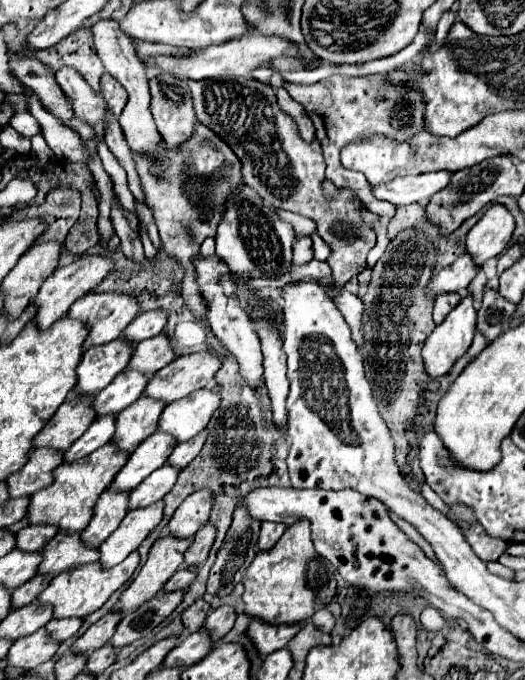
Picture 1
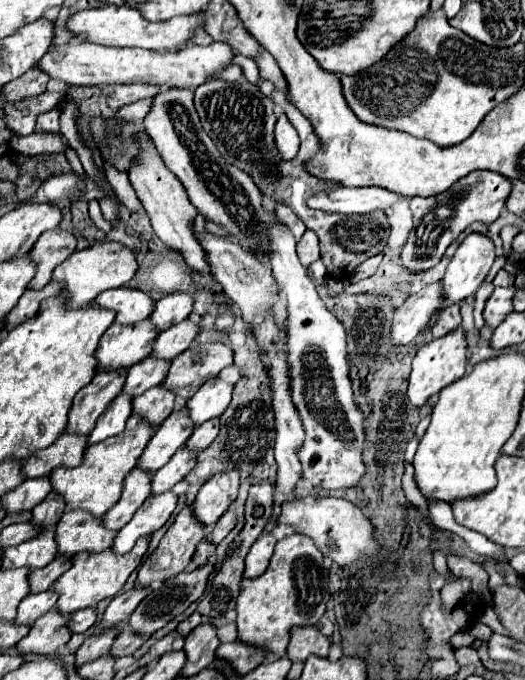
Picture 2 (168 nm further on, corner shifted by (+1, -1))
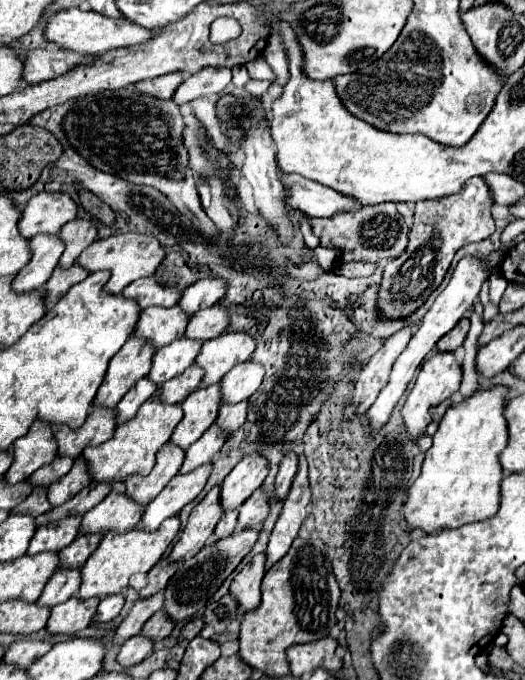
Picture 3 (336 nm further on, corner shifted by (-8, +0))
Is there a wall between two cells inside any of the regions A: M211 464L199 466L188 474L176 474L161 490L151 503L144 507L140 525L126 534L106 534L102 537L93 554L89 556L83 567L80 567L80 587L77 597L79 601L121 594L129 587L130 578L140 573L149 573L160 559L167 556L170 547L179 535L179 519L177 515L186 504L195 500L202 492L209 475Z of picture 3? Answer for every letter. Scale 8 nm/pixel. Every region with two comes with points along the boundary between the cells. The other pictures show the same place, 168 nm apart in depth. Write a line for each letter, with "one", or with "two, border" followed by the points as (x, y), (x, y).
A: two, border (176, 516), (172, 515), (164, 520), (153, 531), (141, 530), (137, 527)

